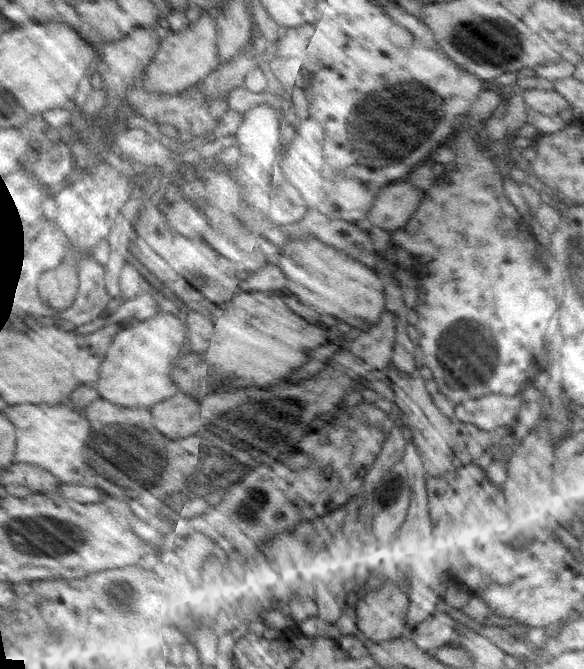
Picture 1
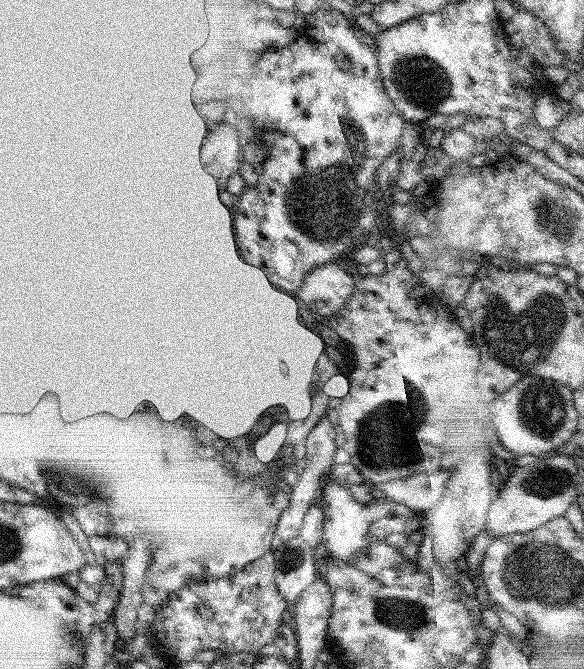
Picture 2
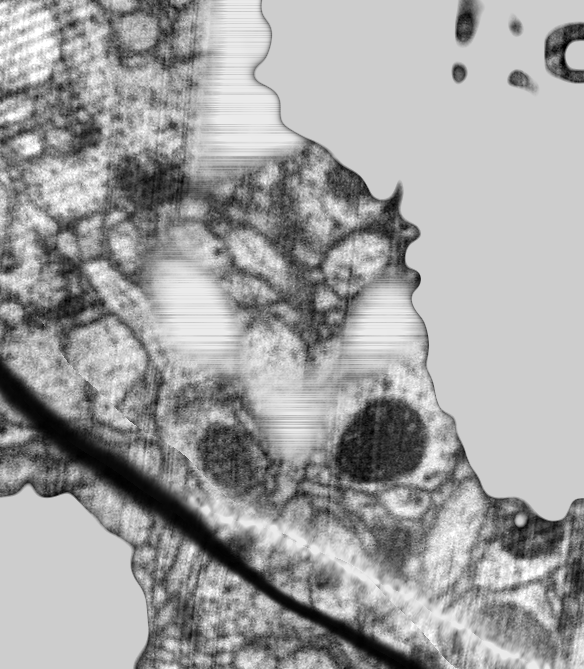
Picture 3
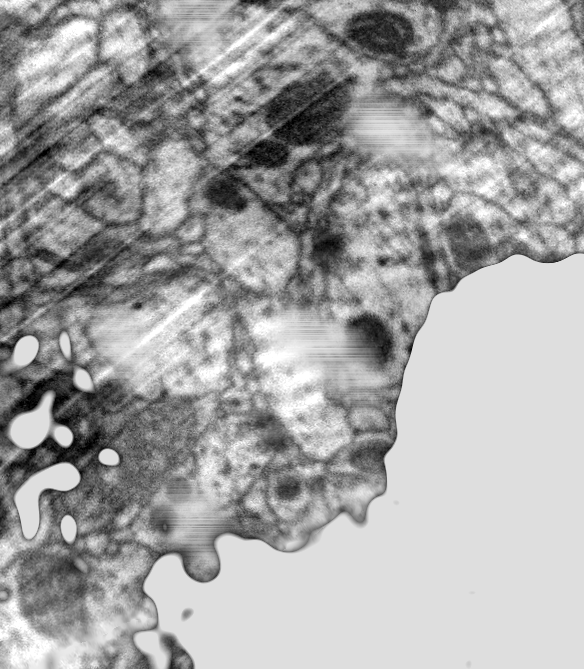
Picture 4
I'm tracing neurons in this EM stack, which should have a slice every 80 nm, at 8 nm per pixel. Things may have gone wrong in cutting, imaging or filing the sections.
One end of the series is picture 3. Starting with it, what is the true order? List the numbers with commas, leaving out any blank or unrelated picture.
3, 2, 1, 4

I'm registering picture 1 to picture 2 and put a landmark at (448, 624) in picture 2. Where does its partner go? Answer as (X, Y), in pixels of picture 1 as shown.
(565, 574)

